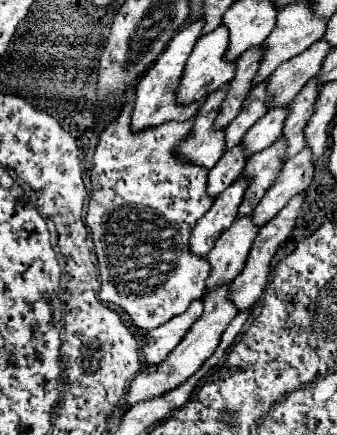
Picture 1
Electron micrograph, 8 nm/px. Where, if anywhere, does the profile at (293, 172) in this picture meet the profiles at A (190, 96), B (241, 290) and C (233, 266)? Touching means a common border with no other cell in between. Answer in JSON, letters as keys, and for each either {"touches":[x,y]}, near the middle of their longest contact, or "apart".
{"A":"apart","B":{"touches":[281,209]},"C":{"touches":[254,223]}}

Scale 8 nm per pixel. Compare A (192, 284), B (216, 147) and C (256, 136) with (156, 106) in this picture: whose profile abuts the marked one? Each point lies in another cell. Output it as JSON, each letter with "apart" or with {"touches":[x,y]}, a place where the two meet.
{"A":{"touches":[151,127]},"B":{"touches":[198,109]},"C":"apart"}

